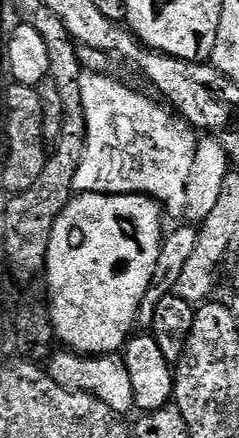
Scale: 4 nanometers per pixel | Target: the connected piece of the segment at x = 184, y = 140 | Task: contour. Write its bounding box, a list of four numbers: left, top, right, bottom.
[74,72,199,220]

